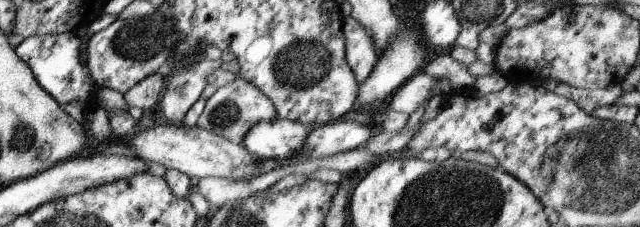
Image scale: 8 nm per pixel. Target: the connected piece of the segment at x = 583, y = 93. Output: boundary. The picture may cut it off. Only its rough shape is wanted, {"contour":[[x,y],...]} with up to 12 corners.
{"contour":[[558,84],[554,94],[574,100],[580,110],[616,104],[622,86],[578,90]]}

